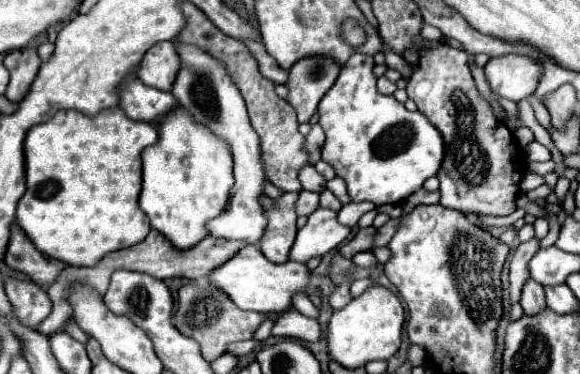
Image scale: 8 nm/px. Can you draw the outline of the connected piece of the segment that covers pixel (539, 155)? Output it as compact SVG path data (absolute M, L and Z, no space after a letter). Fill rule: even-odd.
M532 141L526 147L526 159L528 161L550 161L550 151L544 145L540 145L538 141Z

